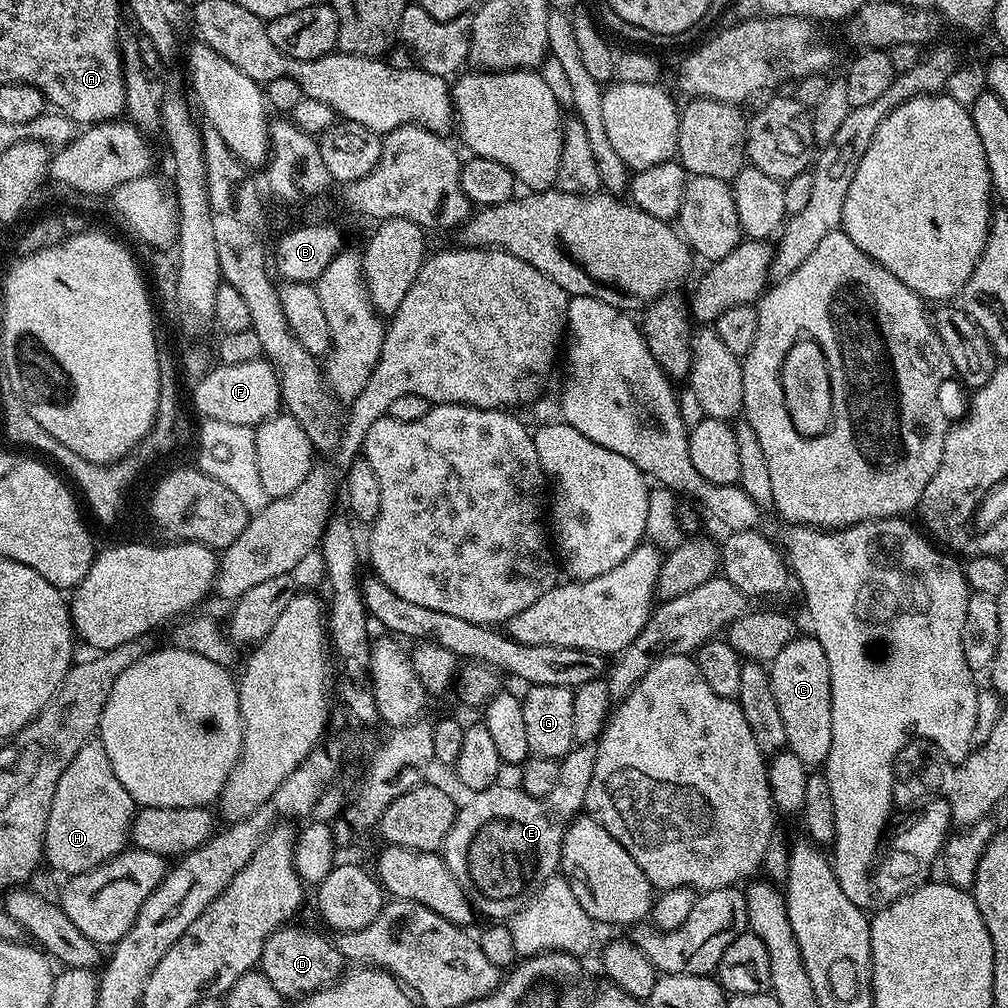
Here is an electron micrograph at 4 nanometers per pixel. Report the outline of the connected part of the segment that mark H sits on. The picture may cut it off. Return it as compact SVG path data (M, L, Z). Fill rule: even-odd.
M98 738L87 740L70 758L70 766L62 770L58 786L54 790L54 802L50 802L50 814L46 818L44 835L44 860L53 873L65 877L77 876L86 870L94 870L125 851L130 844L132 820L138 811L135 800L126 794L110 758L106 758L106 746Z

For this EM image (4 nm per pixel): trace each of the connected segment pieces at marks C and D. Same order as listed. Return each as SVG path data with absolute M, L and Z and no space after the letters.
M811 634L797 635L795 640L782 648L782 654L771 661L770 671L772 685L774 686L774 699L778 701L778 711L782 713L782 723L786 726L786 738L788 739L787 751L802 758L804 765L809 770L819 769L828 760L830 754L830 702L832 691L830 690L830 662L826 662L826 650Z
M281 926L266 938L266 946L262 946L260 955L259 971L270 978L270 986L278 990L282 998L299 998L317 992L320 988L327 988L328 985L336 983L346 971L346 961L341 952L336 949L331 939L327 940L320 932L312 928L292 928L293 926Z

